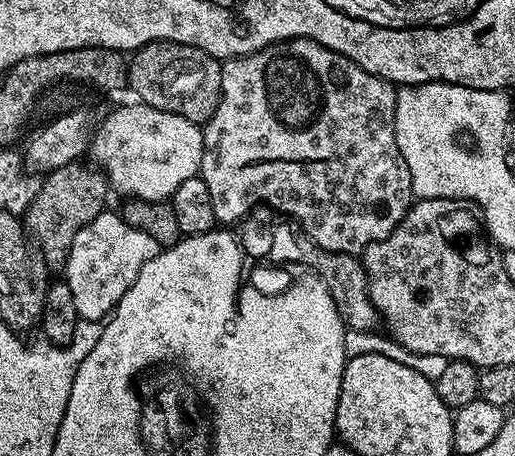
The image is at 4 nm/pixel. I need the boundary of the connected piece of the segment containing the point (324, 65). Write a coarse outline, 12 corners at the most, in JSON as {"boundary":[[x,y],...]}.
{"boundary":[[310,38],[222,65],[218,223],[360,255],[415,201],[398,87]]}

